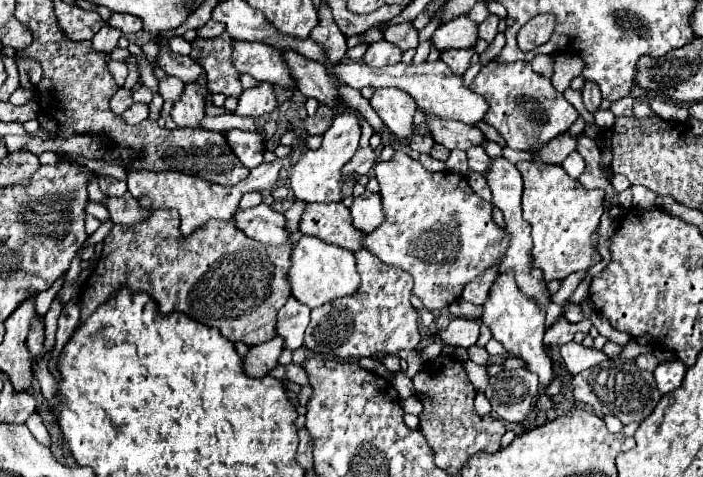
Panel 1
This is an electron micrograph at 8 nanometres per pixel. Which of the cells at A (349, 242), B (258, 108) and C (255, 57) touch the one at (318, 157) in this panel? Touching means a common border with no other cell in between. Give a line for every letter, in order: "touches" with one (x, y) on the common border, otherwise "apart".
A: touches (324, 202)
B: apart
C: apart

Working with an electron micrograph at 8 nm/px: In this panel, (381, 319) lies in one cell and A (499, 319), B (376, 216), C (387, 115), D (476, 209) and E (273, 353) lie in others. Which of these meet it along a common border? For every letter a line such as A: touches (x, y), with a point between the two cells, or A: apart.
A: apart
B: apart
C: apart
D: touches (393, 265)
E: apart

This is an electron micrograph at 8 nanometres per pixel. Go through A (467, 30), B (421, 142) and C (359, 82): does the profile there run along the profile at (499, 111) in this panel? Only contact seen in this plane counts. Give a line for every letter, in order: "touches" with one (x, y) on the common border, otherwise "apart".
A: apart
B: apart
C: touches (480, 96)

